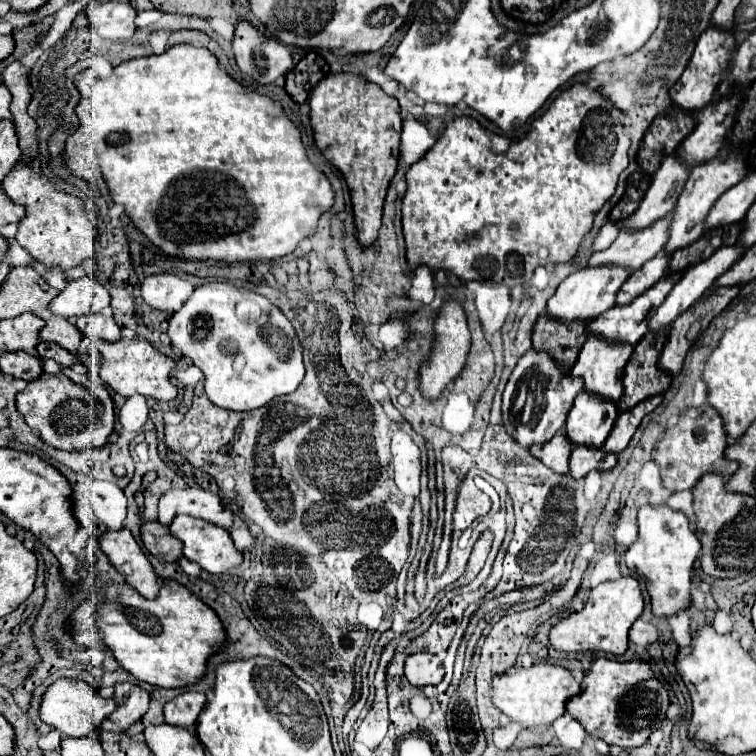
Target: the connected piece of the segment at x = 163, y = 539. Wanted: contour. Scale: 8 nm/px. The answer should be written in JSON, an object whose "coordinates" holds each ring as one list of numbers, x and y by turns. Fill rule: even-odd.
{"coordinates":[[146,522,142,526,142,542,160,562,178,562,182,558,182,544,160,522]]}

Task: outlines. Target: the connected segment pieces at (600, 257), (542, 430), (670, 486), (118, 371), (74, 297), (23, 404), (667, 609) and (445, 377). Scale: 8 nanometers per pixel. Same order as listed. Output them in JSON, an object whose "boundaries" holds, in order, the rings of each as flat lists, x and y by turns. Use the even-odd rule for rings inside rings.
{"boundaries":[[[672,214,662,220,646,226,646,230,626,230,622,232,616,242,602,250,594,252,590,258,590,266,598,264,620,264,628,266,630,272,638,270,646,260,650,260,654,254,658,254,664,248,664,242,668,238,668,228,672,224]],[[530,348,518,360,506,384,502,402,502,422,520,446,530,448,532,444,544,444,564,428,566,414,570,412,570,406,578,392,582,392,582,388,582,378,572,378,570,372,562,372,560,364,550,354]],[[704,404,700,408,688,408,680,416,678,424,666,430,664,438,658,442,654,452,654,462,660,468,662,486,670,492,682,492,690,490,694,482,706,472,732,476,738,470,738,464,724,458,724,448,726,448,726,432,718,412,710,404]],[[140,338,118,340,118,342,94,342,94,348,102,354,100,368,96,370,98,378,120,396,130,398,134,394,140,394,140,396,150,396,154,400,176,398,176,386,172,386,168,380,168,374,174,368,174,360,160,354,156,348,152,348,150,342]],[[84,276,80,280,72,280,66,288,48,304,52,314,74,318,80,314,100,312,110,306,110,294,106,286,94,276]],[[42,372,36,380,30,380,28,386,16,394,16,410,24,416,26,424,40,434,40,438,60,450,86,450,94,446,104,446,112,432,104,432,100,420,102,406,100,402,80,384,74,384,62,372,46,374]],[[644,506,638,512,640,534,638,540,626,552,626,566,636,570,646,580,646,588,652,602,654,616,674,616,676,612,690,606,690,586,692,586,692,566,700,552,700,542,690,530,690,522,682,512,668,506,652,508]],[[448,300,444,304,442,314,438,314,438,322,434,324,436,328,436,342,430,354,430,362,420,368,420,390,428,398,438,398,450,382,454,382,456,374,462,370,470,346,470,332,466,330,466,318,462,314,462,306,456,300]]]}

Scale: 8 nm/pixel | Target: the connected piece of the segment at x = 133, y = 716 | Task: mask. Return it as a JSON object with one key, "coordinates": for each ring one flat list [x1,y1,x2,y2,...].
{"coordinates":[[120,682,116,686,114,698,118,702,118,708,110,716,110,720,120,724,122,728,128,728,130,724,138,722,146,714,150,702,150,694,138,684,130,684,130,682]]}

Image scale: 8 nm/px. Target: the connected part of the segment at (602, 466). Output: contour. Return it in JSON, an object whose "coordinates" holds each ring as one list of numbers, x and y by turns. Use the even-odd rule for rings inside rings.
{"coordinates":[[576,446,570,456,570,474,574,478,586,476,590,470,610,470,616,464,616,454,606,452,602,448]]}

